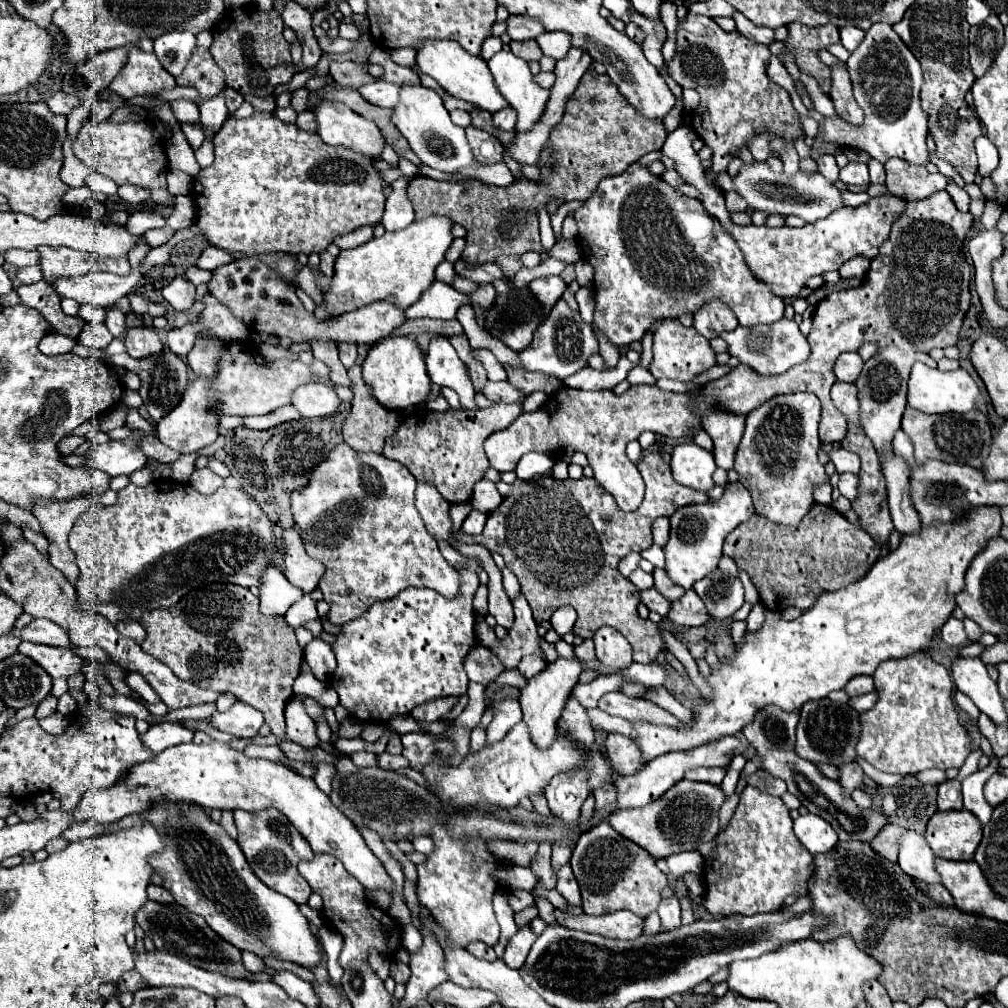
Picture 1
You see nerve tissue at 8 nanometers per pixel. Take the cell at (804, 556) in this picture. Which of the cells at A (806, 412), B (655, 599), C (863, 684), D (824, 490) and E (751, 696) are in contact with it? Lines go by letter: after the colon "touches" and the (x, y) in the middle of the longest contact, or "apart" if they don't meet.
A: touches (783, 524)
B: apart
C: apart
D: touches (822, 503)
E: touches (844, 586)

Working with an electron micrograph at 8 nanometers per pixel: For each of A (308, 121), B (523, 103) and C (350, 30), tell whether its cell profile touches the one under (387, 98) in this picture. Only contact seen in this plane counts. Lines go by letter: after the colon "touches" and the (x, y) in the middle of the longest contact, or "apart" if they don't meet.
A: apart
B: apart
C: apart

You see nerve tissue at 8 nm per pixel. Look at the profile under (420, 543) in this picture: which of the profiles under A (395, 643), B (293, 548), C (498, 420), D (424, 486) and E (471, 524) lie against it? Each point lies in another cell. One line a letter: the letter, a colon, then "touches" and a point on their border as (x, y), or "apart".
A: touches (406, 589)
B: touches (310, 555)
C: touches (401, 463)
D: touches (420, 515)
E: apart

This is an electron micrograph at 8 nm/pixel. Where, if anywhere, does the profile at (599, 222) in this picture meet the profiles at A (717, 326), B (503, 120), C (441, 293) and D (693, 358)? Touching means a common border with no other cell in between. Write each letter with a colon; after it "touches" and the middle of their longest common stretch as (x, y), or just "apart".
A: touches (723, 303)
B: apart
C: apart
D: touches (669, 317)

